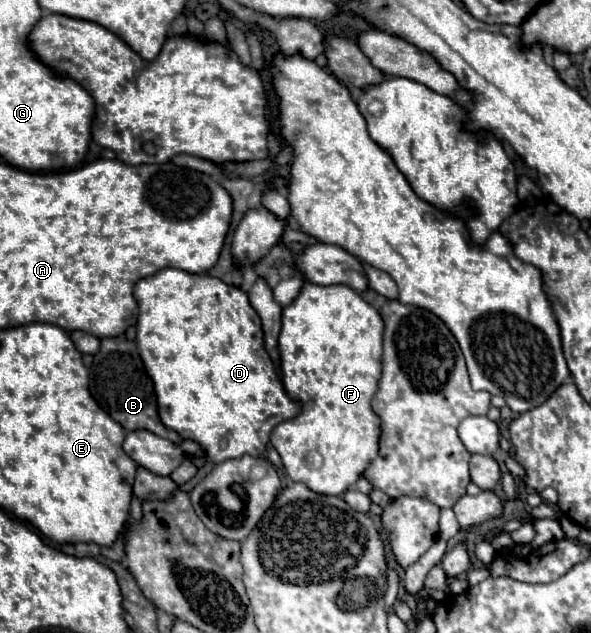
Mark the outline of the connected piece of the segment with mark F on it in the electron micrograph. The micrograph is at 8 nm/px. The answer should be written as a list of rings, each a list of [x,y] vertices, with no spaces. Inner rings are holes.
[[[305,283],[291,305],[283,307],[279,333],[279,359],[283,385],[287,393],[303,403],[301,415],[279,423],[271,433],[271,445],[283,459],[285,471],[293,481],[309,485],[315,493],[343,495],[369,461],[377,457],[377,437],[381,435],[377,415],[371,409],[371,399],[381,379],[381,315],[353,289],[323,287]]]

